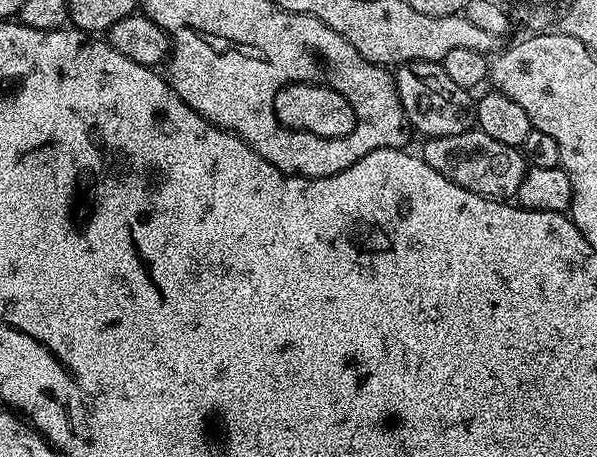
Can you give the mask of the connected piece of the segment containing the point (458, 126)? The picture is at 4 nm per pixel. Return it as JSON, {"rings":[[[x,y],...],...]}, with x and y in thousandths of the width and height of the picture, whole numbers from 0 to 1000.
{"rings":[[[692,133],[670,138],[660,149],[662,193],[672,212],[675,245],[682,249],[683,271],[695,278],[715,304],[754,300],[779,291],[797,276],[796,228],[791,201],[772,195],[745,160],[740,138]]]}

